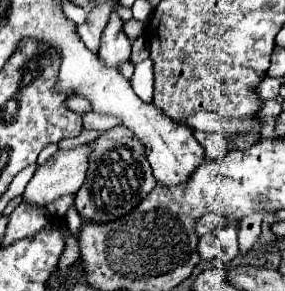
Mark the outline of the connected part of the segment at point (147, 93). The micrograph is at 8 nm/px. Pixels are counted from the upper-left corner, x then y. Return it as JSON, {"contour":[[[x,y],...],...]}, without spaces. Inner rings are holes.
{"contour":[[[147,58],[134,67],[131,84],[135,93],[144,101],[152,102],[153,99],[153,63]]]}

